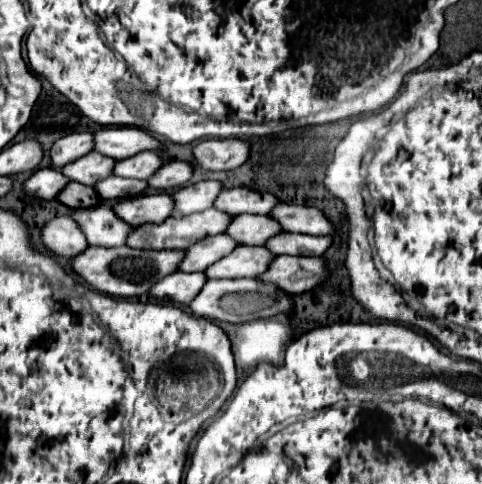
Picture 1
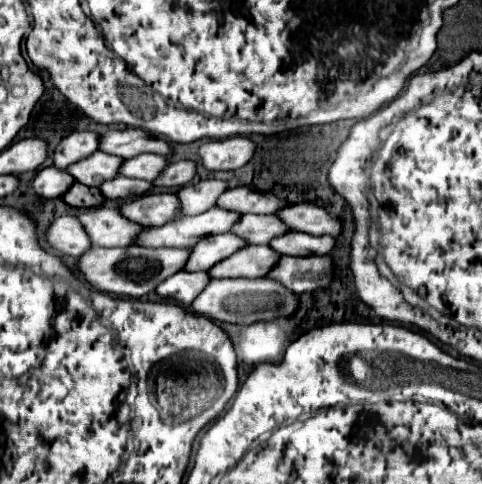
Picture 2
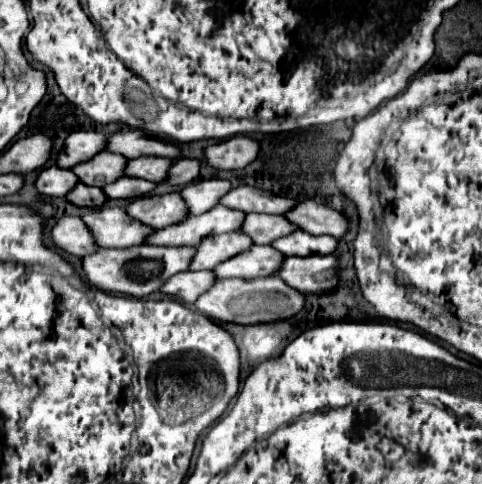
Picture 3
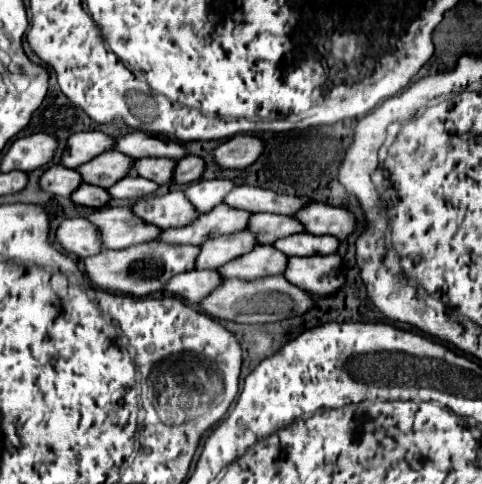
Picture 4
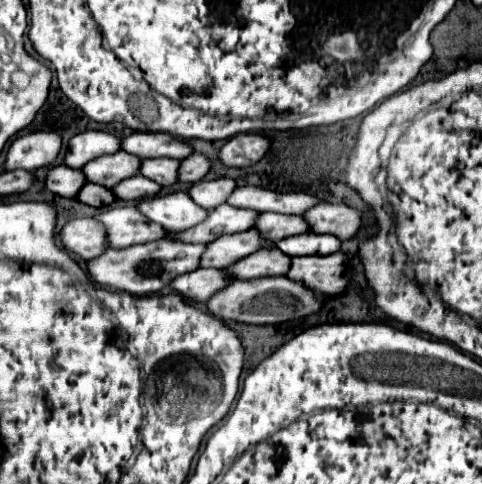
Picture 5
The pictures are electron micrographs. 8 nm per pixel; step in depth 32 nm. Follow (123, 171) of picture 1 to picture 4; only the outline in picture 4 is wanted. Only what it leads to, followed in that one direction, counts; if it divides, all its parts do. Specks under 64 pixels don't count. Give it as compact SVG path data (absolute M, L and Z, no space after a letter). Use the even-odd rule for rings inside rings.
M140 158L140 160L134 160L132 172L156 184L168 184L168 180L172 180L174 166L176 166L176 160L170 160L170 158Z

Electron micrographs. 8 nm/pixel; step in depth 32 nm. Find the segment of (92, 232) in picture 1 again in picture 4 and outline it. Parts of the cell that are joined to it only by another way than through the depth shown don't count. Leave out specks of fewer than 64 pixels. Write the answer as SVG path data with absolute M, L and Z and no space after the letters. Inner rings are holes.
M104 206L88 214L86 220L96 226L104 248L128 248L150 242L150 238L160 230L152 224L144 224L138 216L132 216L128 206Z

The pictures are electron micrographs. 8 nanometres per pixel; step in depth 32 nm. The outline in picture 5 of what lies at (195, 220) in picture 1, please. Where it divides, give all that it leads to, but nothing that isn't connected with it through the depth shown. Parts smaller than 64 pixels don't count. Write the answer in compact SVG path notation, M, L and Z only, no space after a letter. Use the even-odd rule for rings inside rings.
M220 204L200 224L182 232L166 232L166 238L190 242L190 244L206 244L208 240L214 240L222 234L236 234L252 228L256 216L258 212L232 208L230 204Z

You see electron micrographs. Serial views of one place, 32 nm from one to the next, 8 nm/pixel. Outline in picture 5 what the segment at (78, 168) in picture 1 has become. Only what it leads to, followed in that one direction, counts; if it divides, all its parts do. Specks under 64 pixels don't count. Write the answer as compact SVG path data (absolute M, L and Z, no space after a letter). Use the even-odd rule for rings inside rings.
M114 152L114 154L104 154L96 160L90 160L82 172L88 182L100 184L104 188L116 186L120 180L130 178L136 174L136 168L140 168L140 158L138 156L128 156L128 152Z

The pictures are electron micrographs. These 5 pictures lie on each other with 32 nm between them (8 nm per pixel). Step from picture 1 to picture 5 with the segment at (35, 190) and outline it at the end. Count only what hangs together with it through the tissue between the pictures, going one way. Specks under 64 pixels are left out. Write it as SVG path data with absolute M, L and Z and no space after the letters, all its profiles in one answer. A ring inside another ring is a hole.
M54 166L48 170L46 178L44 178L44 188L64 196L64 198L72 198L82 186L84 186L84 174L82 170L74 170L68 166Z

